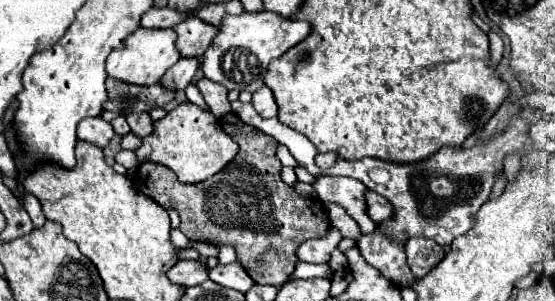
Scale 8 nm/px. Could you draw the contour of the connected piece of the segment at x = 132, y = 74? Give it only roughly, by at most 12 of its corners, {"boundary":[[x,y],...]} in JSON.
{"boundary":[[136,30],[106,62],[110,78],[152,86],[178,62],[174,30]]}

